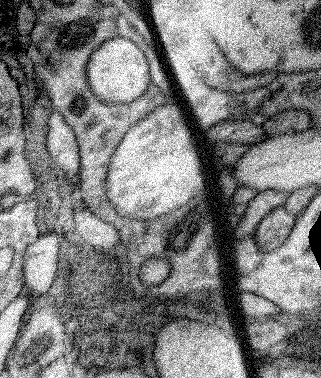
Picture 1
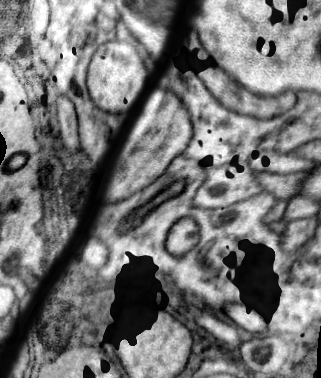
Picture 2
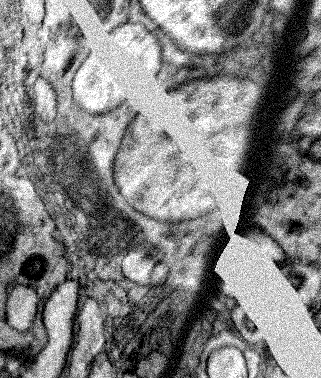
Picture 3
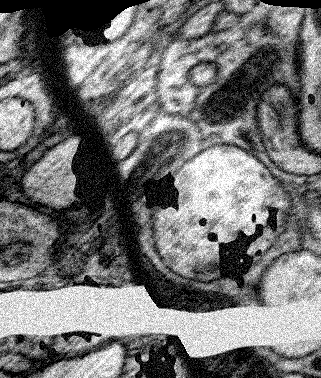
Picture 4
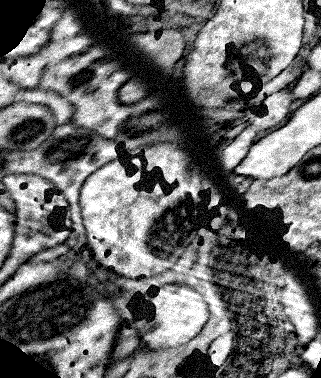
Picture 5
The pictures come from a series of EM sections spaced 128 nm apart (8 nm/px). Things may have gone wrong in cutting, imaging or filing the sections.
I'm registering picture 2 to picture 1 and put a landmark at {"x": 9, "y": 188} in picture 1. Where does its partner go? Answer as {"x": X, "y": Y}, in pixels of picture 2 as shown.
{"x": 15, "y": 194}

